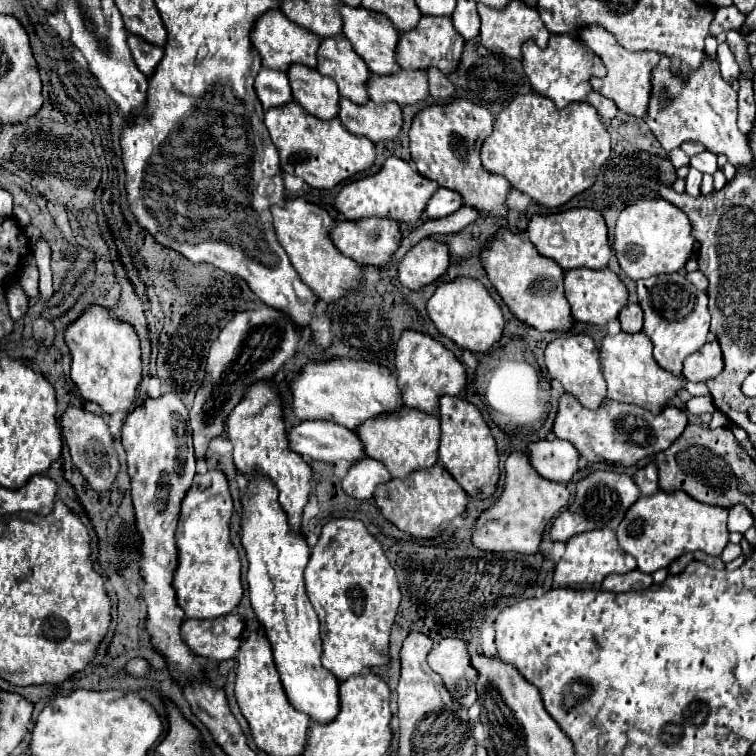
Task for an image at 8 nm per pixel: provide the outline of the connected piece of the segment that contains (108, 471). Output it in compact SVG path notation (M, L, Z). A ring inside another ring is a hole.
M68 407L60 417L60 427L62 427L64 441L70 447L74 465L80 469L80 473L86 477L86 481L92 485L92 489L100 491L100 493L110 489L110 485L116 479L116 473L120 469L120 463L118 463L118 453L114 449L114 437L110 433L104 417L98 413L78 409L78 407Z

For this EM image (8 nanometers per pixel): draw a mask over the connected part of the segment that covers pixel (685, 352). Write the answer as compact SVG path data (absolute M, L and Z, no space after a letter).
M684 273L640 279L636 293L638 293L638 303L644 311L644 333L654 343L656 363L666 371L680 375L682 361L706 343L706 335L710 329L708 295L692 287L692 283L686 279Z

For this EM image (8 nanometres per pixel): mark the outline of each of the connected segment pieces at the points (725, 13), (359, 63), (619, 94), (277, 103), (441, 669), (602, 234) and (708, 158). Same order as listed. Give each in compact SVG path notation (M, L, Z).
M734 5L732 7L720 7L716 9L716 19L710 27L710 33L716 37L722 31L730 31L730 29L742 29L746 21L746 15L740 13Z
M346 37L322 41L316 69L336 81L342 97L358 105L368 103L370 97L366 91L366 83L370 79L370 71L366 63L354 53Z
M590 27L588 31L580 31L580 39L604 61L608 69L608 75L604 79L592 79L592 89L604 97L610 97L622 113L646 119L652 89L652 69L658 65L660 55L652 55L652 51L628 53L624 51L624 47L616 45L616 39L612 39L612 35L608 35L608 31L604 31L602 27Z
M262 69L256 77L256 95L260 97L262 107L268 111L272 107L282 107L292 101L292 91L286 73Z
M442 639L428 655L430 667L442 677L450 695L470 707L476 701L476 675L478 671L470 663L466 641Z
M568 209L546 217L536 215L528 223L528 237L532 245L540 251L540 255L554 259L564 271L578 269L578 267L604 269L612 253L604 217L596 209Z
M710 151L698 153L698 155L692 157L690 167L698 169L700 173L708 173L708 175L712 175L712 173L716 173L716 169L718 169L718 167L716 167L716 155L710 153Z

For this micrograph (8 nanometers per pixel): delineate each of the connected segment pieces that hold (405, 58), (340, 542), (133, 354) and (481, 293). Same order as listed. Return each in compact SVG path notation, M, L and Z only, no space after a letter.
M424 15L418 23L418 27L410 33L404 33L400 37L396 57L402 69L412 71L412 69L428 69L428 67L438 67L444 71L444 75L450 75L456 71L460 63L460 55L464 49L464 39L460 33L454 29L450 17L434 17L434 15Z
M332 519L322 527L320 539L312 549L310 563L304 571L308 599L320 619L322 635L322 665L336 675L338 681L346 681L352 675L362 675L372 667L382 667L390 663L388 639L390 629L402 599L400 583L396 579L394 567L388 563L380 543L366 531L364 523L358 519Z
M92 305L66 329L66 343L72 351L72 381L80 389L82 397L100 405L106 415L116 411L128 413L142 381L140 343L134 329L128 323L118 321L104 307Z
M470 277L440 285L428 301L428 315L444 337L452 339L460 349L468 349L472 353L486 353L494 343L500 341L504 329L502 309L490 297L486 287Z

